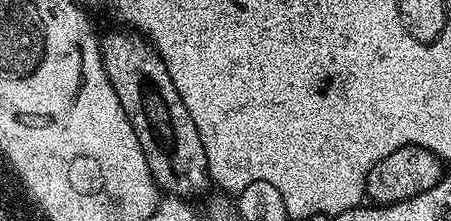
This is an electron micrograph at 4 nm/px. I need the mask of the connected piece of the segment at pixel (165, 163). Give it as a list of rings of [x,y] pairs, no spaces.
[[[131,29],[123,30],[127,31],[111,31],[101,39],[105,73],[121,101],[121,109],[125,109],[137,133],[137,141],[141,141],[141,153],[145,153],[145,161],[149,161],[149,173],[153,173],[153,181],[160,192],[171,197],[195,197],[191,195],[199,195],[209,187],[205,145],[201,145],[197,125],[193,125],[193,117],[189,117],[189,109],[185,109],[185,101],[181,101],[181,93],[177,93],[177,85],[173,85],[173,77],[163,58],[144,36]]]

